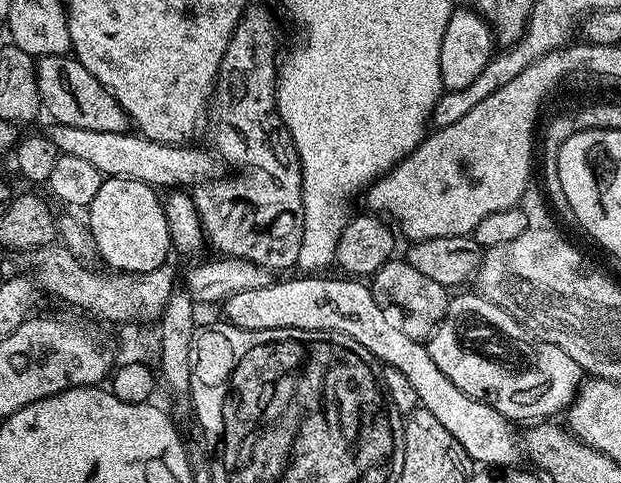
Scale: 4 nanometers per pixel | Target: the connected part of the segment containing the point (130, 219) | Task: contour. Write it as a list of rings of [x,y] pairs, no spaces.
[[[103,178],[100,190],[96,193],[96,197],[92,197],[88,208],[88,214],[90,214],[88,226],[98,250],[97,258],[103,259],[107,263],[107,265],[105,264],[107,268],[118,273],[139,275],[163,266],[167,262],[166,258],[172,255],[166,209],[160,195],[158,199],[158,195],[159,192],[155,188],[149,187],[139,179]]]

